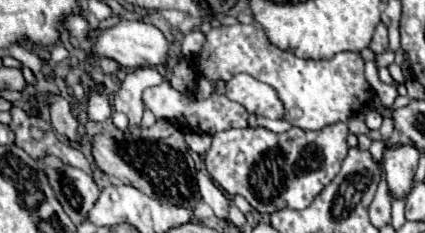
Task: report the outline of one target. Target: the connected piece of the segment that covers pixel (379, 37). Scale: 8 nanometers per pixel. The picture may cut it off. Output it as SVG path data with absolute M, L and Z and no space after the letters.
M380 22L376 26L376 32L370 40L370 46L368 46L372 52L386 52L388 50L388 26L384 22Z

